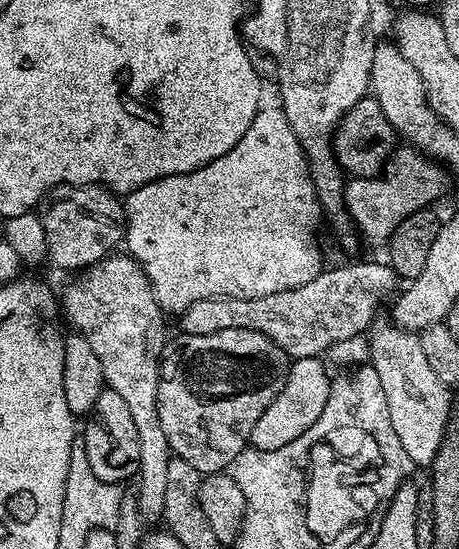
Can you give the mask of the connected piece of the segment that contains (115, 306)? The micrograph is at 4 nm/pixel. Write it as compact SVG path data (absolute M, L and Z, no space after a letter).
M114 252L108 258L104 258L101 262L95 263L94 266L87 266L84 270L76 275L77 278L62 293L59 298L59 306L63 311L63 318L66 323L73 325L72 329L85 337L87 344L91 344L91 349L95 352L95 356L99 356L99 364L103 364L103 376L105 377L105 385L108 389L119 392L119 396L123 396L123 401L127 404L127 408L131 408L131 416L135 420L135 428L139 428L139 479L141 483L137 486L137 510L149 522L160 523L162 521L161 513L163 512L163 499L167 492L167 464L171 457L171 451L167 444L167 436L163 436L163 428L159 424L159 408L157 407L157 382L161 378L161 356L167 345L167 337L165 338L165 320L166 315L162 313L160 304L157 303L155 292L152 290L152 284L145 275L143 267L125 252Z

